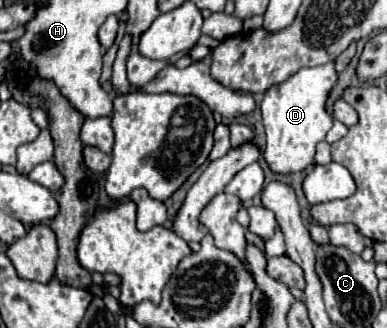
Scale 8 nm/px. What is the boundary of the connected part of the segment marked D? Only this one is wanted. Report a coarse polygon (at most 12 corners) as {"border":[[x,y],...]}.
{"border":[[333,63],[303,67],[261,103],[265,161],[289,175],[315,163],[333,117]]}

